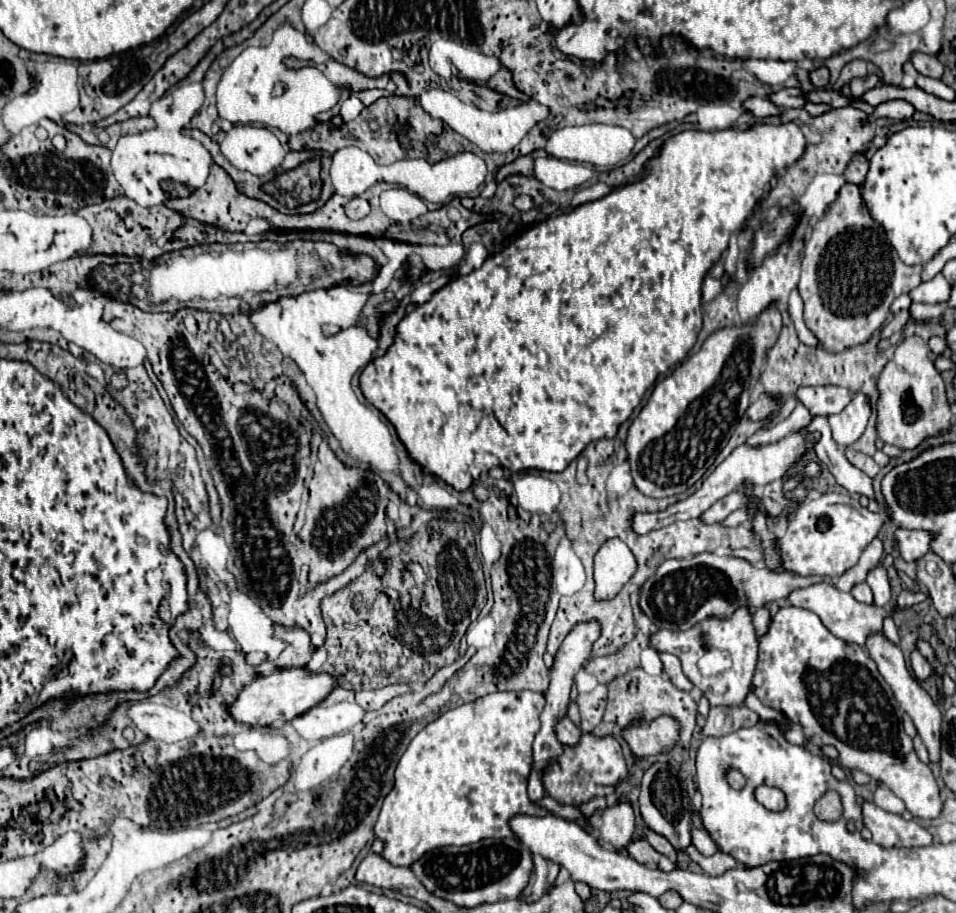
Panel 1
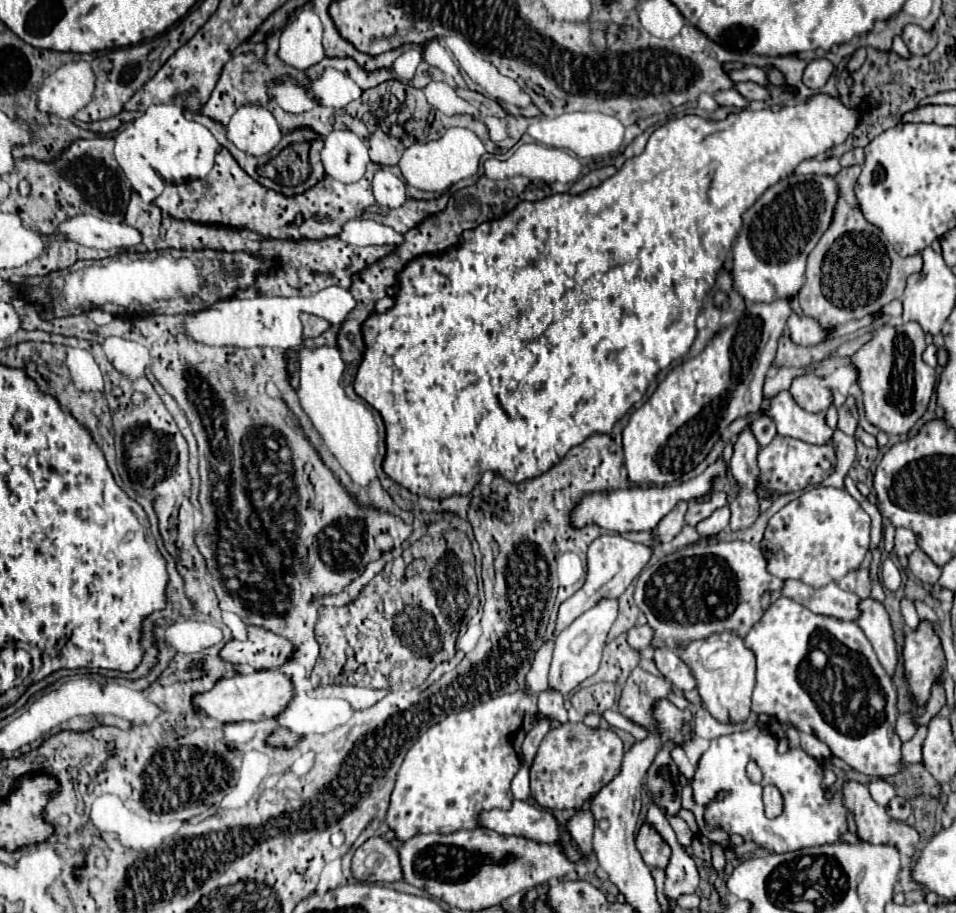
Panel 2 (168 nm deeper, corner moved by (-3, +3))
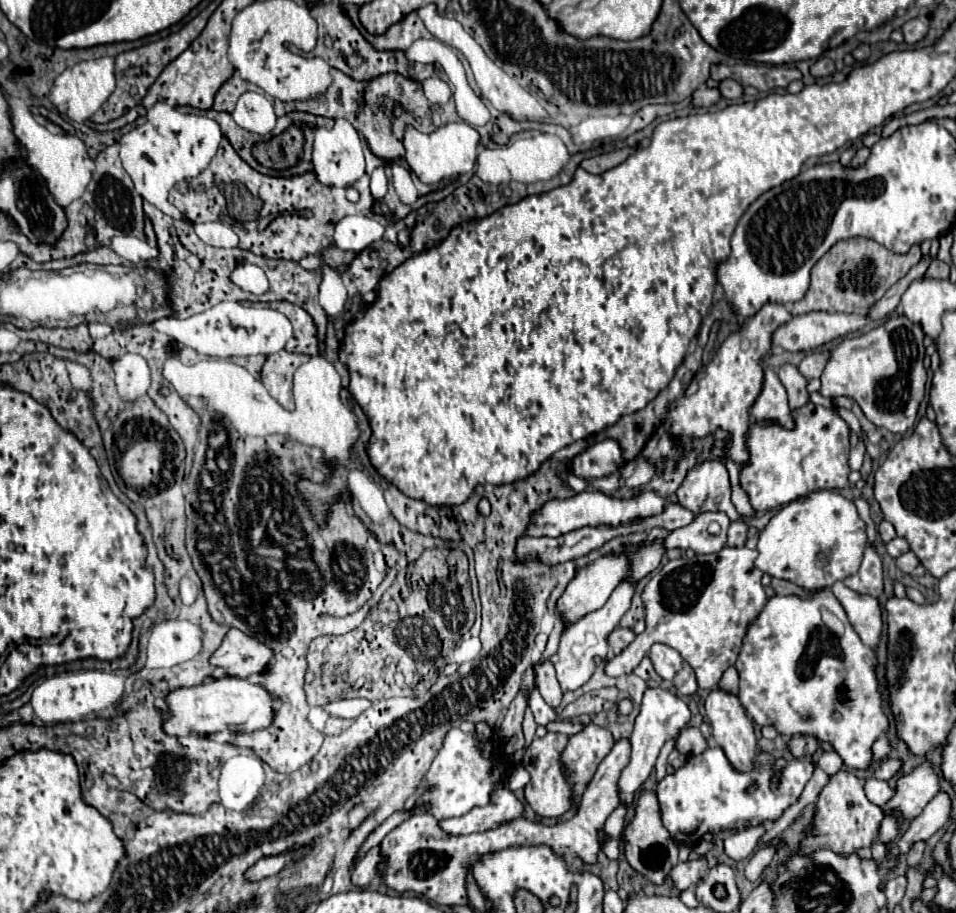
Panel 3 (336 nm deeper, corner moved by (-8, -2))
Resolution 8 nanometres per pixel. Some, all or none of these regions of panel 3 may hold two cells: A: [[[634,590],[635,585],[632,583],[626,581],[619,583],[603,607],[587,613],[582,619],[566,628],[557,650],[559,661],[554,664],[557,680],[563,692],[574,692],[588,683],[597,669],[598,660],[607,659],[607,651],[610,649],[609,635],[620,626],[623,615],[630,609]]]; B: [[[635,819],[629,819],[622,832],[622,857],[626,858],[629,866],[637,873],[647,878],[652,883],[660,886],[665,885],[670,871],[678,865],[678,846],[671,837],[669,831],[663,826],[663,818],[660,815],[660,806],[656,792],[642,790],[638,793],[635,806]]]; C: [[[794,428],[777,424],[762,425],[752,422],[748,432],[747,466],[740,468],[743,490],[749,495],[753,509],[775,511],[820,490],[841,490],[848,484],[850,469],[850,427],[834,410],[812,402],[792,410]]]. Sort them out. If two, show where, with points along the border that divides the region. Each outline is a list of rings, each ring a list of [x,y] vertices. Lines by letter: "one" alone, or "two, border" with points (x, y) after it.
A: one
B: one
C: one

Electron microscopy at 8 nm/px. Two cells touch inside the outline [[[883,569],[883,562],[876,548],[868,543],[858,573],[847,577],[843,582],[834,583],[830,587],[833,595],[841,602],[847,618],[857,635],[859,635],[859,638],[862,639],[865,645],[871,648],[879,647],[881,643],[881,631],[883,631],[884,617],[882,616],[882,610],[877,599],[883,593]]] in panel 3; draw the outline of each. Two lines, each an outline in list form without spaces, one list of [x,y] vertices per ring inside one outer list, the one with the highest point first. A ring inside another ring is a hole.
[[[868,543],[858,573],[847,577],[842,583],[856,593],[878,598],[883,593],[883,569],[883,562],[876,548]]]
[[[842,582],[834,583],[830,588],[863,643],[871,648],[879,647],[884,617],[878,599],[856,593]]]

